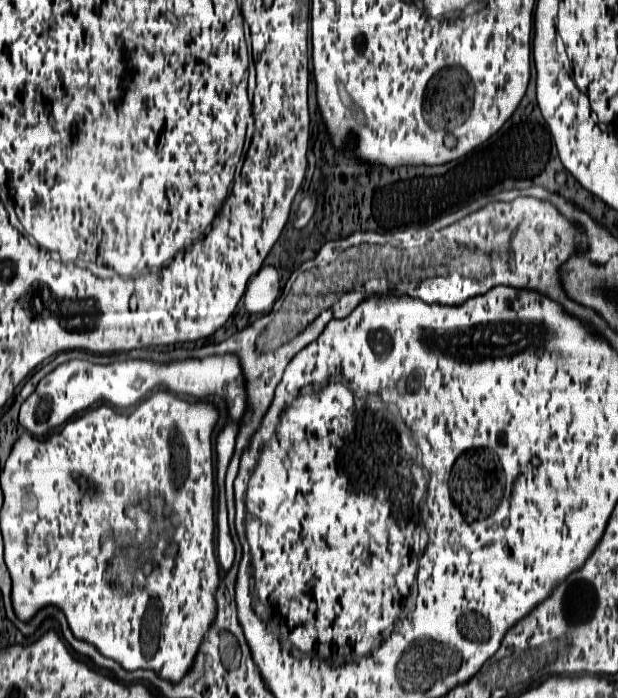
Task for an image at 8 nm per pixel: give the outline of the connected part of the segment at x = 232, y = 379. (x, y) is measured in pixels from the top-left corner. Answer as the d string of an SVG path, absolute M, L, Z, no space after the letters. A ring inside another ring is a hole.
M209 355L203 359L183 359L183 361L169 361L169 363L157 363L149 359L125 359L115 361L109 365L93 365L89 361L73 359L57 369L53 369L49 375L45 375L35 391L25 399L19 413L19 423L33 435L41 437L47 435L51 429L67 423L71 417L91 409L91 405L99 405L101 401L107 401L113 407L128 409L137 405L146 398L155 387L163 387L177 393L177 395L191 395L197 399L205 399L211 395L219 395L229 405L229 417L231 421L225 425L225 429L216 437L216 554L221 567L227 571L233 565L235 559L235 545L231 539L228 523L228 511L225 497L225 478L229 462L235 450L235 439L239 433L239 425L243 421L243 413L247 413L247 389L245 389L245 377L243 369L239 365L239 359L229 355Z

